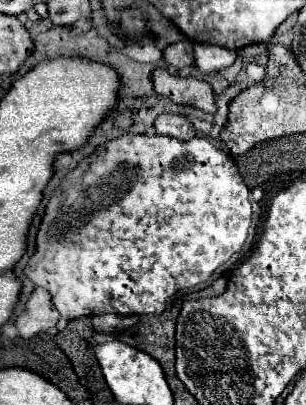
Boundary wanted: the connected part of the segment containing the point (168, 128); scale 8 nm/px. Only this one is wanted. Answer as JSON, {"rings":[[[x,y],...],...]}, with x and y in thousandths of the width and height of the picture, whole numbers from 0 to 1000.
{"rings":[[[533,279],[507,294],[507,323],[520,333],[546,333],[546,338],[572,338],[592,348],[618,348],[637,338],[637,319],[618,304],[611,289],[598,284],[572,284],[572,279]]]}

